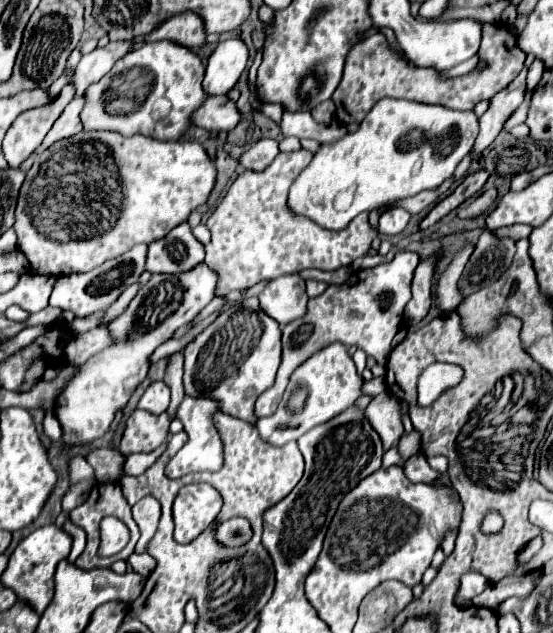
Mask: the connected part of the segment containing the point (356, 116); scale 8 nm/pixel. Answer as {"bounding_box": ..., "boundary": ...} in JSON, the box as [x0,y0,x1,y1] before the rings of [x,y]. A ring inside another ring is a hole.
{"bounding_box":[332,22,526,124],"boundary":[[[482,22],[484,26],[484,38],[480,42],[478,60],[486,62],[484,68],[474,68],[472,72],[456,78],[442,78],[438,70],[424,68],[424,66],[412,66],[408,58],[400,56],[400,50],[392,48],[384,34],[370,34],[364,40],[360,40],[352,50],[348,52],[344,76],[332,94],[332,100],[336,104],[336,118],[342,124],[350,122],[362,122],[364,116],[372,110],[372,106],[380,98],[406,98],[422,104],[440,104],[452,110],[472,110],[472,106],[480,100],[490,100],[496,92],[506,88],[514,76],[524,68],[526,52],[518,46],[518,36],[510,32],[508,26],[500,22]]]}

